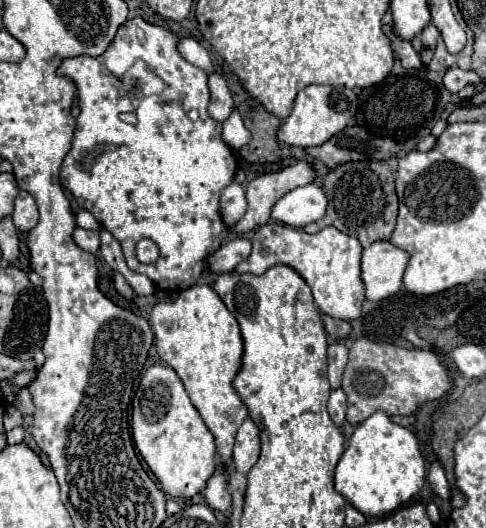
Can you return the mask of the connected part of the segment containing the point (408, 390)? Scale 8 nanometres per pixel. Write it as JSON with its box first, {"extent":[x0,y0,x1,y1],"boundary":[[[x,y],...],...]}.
{"extent":[342,337,452,425],"boundary":[[[360,337],[350,347],[342,389],[348,397],[346,419],[352,425],[358,425],[378,409],[392,415],[410,415],[426,401],[444,399],[444,393],[450,393],[452,389],[452,381],[434,351],[408,351],[398,345],[376,343],[368,337]]]}

